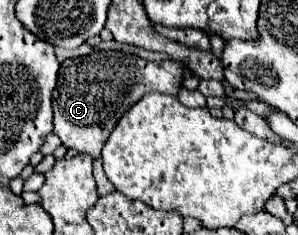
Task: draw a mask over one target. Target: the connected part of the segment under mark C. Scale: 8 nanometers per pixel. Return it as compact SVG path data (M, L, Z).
M102 49L86 57L66 59L58 71L58 83L52 95L54 107L54 133L62 139L66 149L88 153L94 159L100 151L118 119L146 93L166 93L178 97L182 89L182 75L186 67L180 61L146 61L122 51Z

